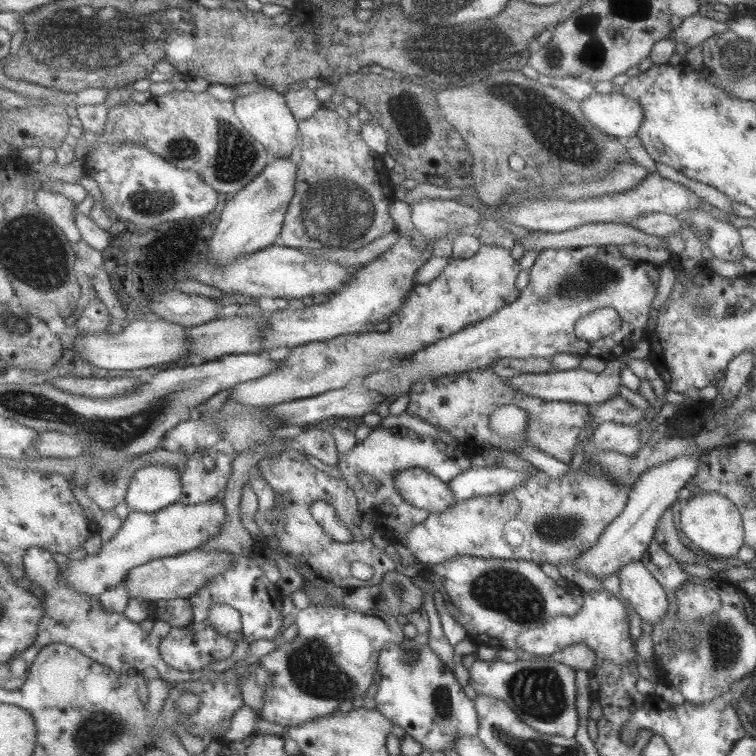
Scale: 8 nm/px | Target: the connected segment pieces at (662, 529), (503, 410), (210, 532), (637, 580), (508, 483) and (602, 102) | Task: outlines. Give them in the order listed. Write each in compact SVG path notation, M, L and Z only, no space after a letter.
M672 506L660 516L660 520L656 524L654 540L658 541L660 546L664 547L679 562L696 564L700 560L700 557L690 548L687 548L680 540L676 524L674 524L674 517L672 516Z
M504 405L492 412L489 419L490 429L504 438L518 438L527 431L529 416L516 405Z
M224 498L197 505L185 505L178 501L160 512L132 511L118 536L105 542L98 556L89 554L84 560L70 560L66 566L60 564L62 577L80 593L101 597L124 583L136 567L150 564L156 559L178 556L202 548L206 542L222 534L226 522L228 507Z
M634 561L617 573L623 598L632 604L644 622L652 626L659 624L670 604L667 592L649 568L643 561Z
M479 463L450 480L448 485L454 491L454 500L460 502L475 496L506 492L516 484L524 484L532 473L535 472L516 471L500 464L486 468Z
M592 93L588 98L580 101L580 109L595 128L618 140L637 136L641 128L642 116L644 116L642 105L639 105L636 100L628 99L622 93Z

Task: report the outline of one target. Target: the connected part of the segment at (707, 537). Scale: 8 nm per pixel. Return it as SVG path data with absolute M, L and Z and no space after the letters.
M705 492L690 496L682 505L680 520L680 530L686 534L686 538L704 552L718 556L722 560L737 556L738 551L745 544L744 525L740 511L730 499L719 492Z

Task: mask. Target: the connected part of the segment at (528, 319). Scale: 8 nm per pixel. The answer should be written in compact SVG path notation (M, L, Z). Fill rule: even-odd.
M604 245L604 246L584 246L584 247L564 247L560 249L556 248L546 248L539 252L534 266L531 268L530 274L530 283L524 290L520 291L520 296L514 302L507 304L502 307L500 311L496 311L492 316L485 318L483 321L473 324L473 326L468 326L465 330L458 331L457 334L450 335L448 338L438 340L437 343L434 343L426 348L423 348L421 351L416 352L411 359L405 359L400 365L387 365L383 367L382 370L372 373L365 378L366 385L374 391L380 391L384 395L388 395L392 400L402 396L403 394L409 395L412 386L414 383L418 383L426 380L435 380L435 378L441 378L441 376L446 376L452 373L462 373L466 371L476 371L478 369L494 368L494 363L502 358L528 358L528 357L542 357L542 358L552 358L554 354L560 354L560 352L570 352L574 355L582 356L594 356L600 357L605 361L611 361L612 359L618 359L620 356L625 353L635 353L637 351L636 341L642 339L645 334L648 334L647 321L648 314L650 312L650 305L654 303L657 295L657 284L652 284L650 278L648 278L647 272L647 263L645 261L634 261L626 256L622 256L620 250L616 245ZM604 307L614 307L622 322L620 322L620 328L616 332L612 333L610 336L606 336L597 341L585 341L581 338L578 338L575 335L575 325L578 322L578 319L586 314L593 313L598 309L603 309Z

